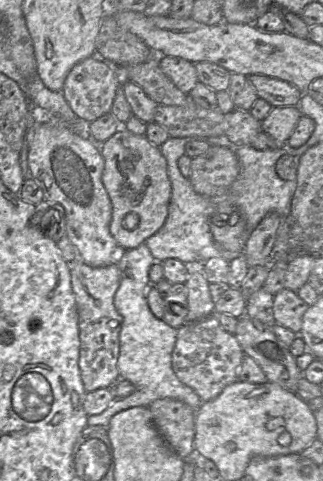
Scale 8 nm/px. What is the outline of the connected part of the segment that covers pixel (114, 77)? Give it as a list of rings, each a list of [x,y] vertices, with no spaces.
[[[88,57],[69,71],[61,93],[79,119],[90,123],[109,113],[122,84],[121,70],[102,58]]]

